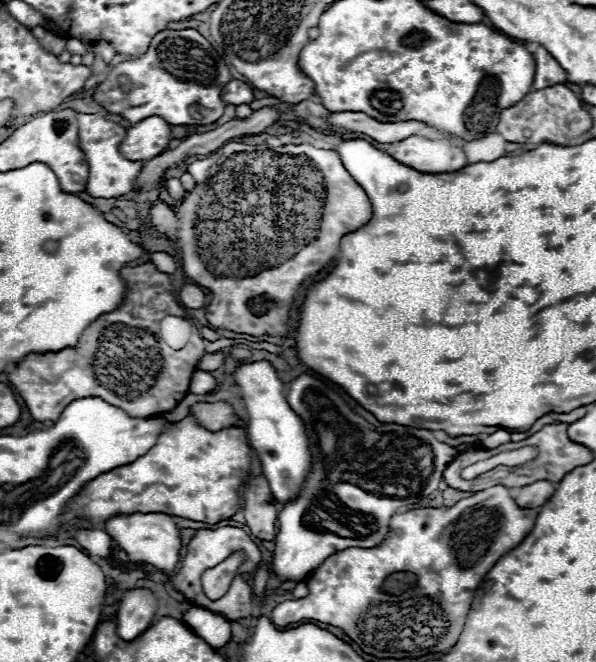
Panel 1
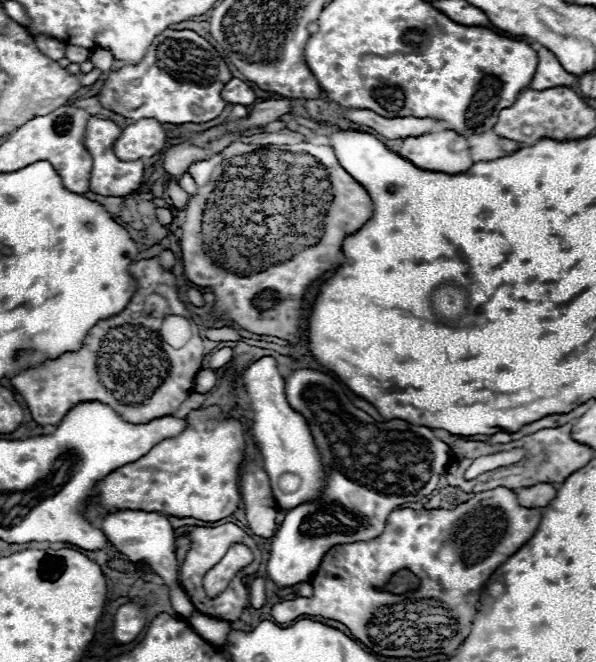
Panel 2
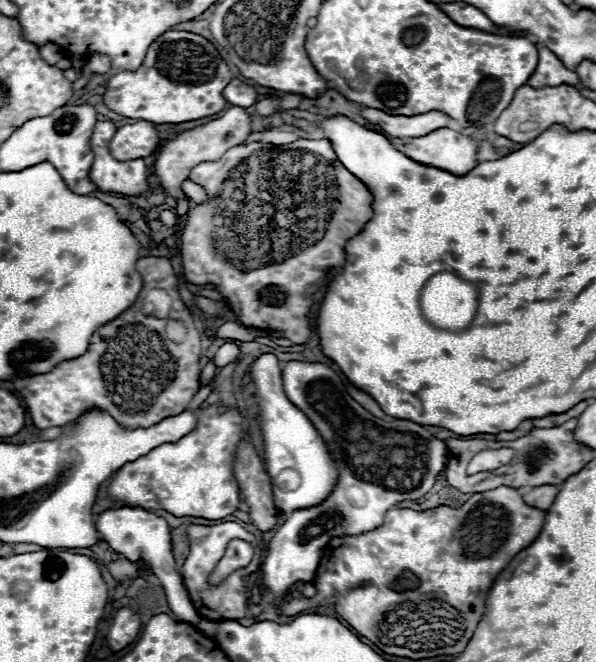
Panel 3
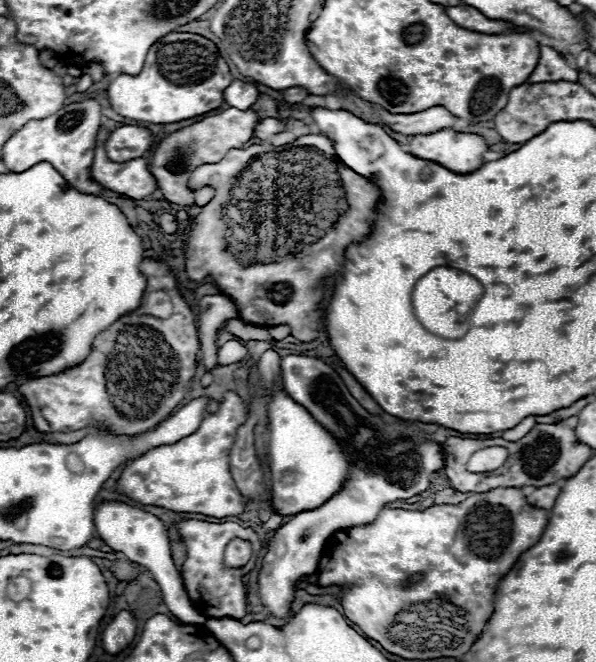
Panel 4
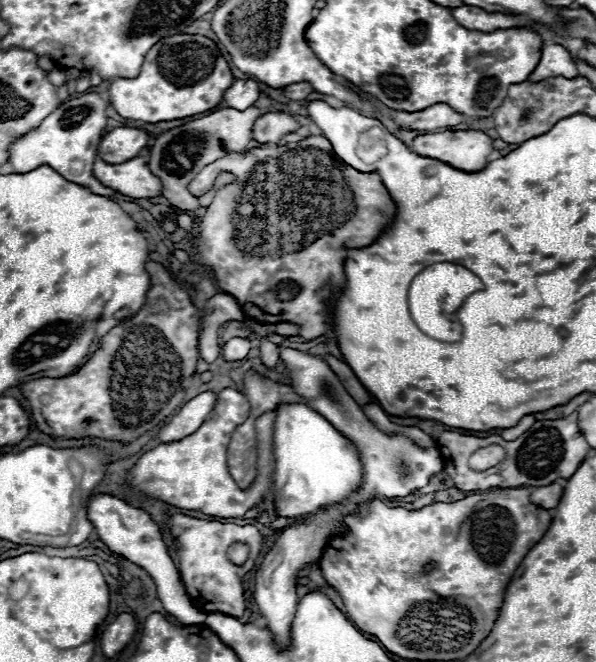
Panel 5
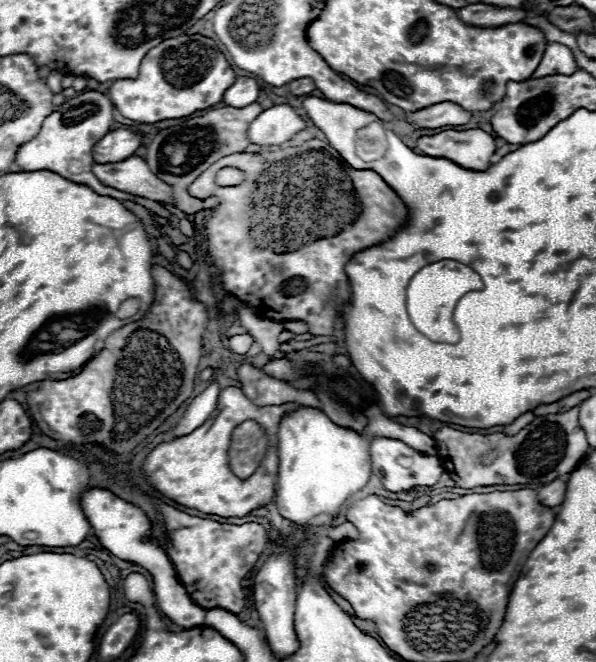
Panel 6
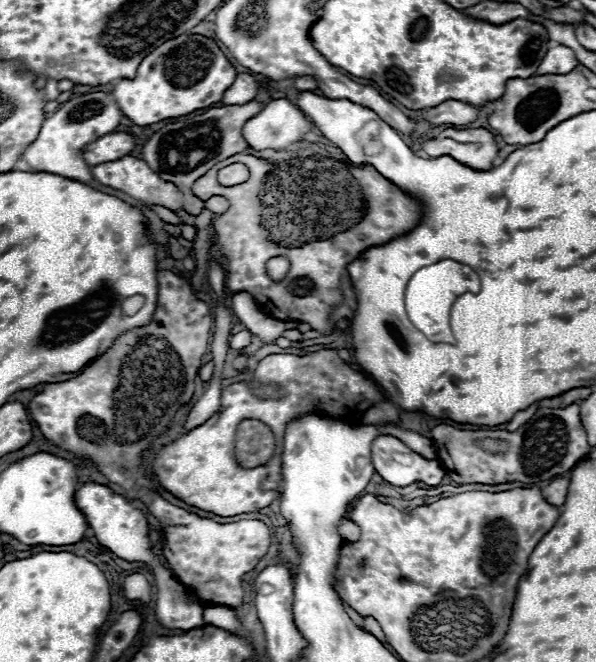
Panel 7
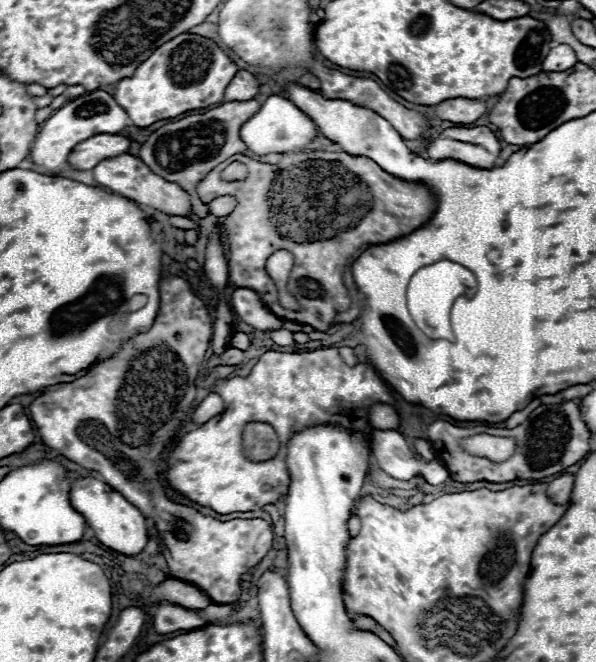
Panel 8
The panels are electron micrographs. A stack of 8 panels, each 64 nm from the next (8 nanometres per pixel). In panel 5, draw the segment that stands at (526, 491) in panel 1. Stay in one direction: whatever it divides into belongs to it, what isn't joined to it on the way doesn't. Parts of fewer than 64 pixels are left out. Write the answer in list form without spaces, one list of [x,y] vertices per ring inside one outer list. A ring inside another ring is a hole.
[[[552,482],[548,486],[540,486],[530,494],[530,500],[542,508],[556,508],[558,500],[562,496],[562,486],[558,482]]]

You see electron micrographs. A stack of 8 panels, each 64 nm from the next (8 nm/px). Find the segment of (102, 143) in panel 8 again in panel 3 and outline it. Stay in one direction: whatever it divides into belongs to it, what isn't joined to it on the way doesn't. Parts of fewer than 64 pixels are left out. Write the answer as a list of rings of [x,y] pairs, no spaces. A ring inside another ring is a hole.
[[[140,120],[136,124],[126,124],[118,128],[114,138],[110,140],[110,154],[124,162],[124,160],[136,160],[146,158],[156,152],[160,146],[158,130],[152,122]]]

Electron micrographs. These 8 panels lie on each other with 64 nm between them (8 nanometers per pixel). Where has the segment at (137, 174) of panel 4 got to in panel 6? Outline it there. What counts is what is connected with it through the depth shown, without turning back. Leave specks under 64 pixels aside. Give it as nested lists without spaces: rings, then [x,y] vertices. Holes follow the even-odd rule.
[[[130,156],[114,164],[94,164],[92,172],[102,184],[156,202],[172,202],[172,188],[150,172],[140,156]]]

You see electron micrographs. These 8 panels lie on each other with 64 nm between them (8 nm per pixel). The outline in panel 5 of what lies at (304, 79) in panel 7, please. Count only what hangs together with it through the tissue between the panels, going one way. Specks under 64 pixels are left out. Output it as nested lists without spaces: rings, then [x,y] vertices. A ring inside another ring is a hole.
[[[298,82],[284,88],[284,96],[290,100],[304,100],[310,92],[312,92],[312,86],[308,82]]]

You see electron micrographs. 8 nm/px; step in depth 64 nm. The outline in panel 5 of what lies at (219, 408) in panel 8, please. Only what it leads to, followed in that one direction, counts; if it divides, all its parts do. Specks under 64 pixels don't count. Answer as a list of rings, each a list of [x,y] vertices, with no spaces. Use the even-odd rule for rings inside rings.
[[[214,392],[198,394],[188,404],[184,404],[184,408],[156,434],[156,440],[160,444],[162,442],[166,444],[166,442],[182,440],[184,436],[190,436],[208,418],[214,404],[216,404],[216,394]]]

